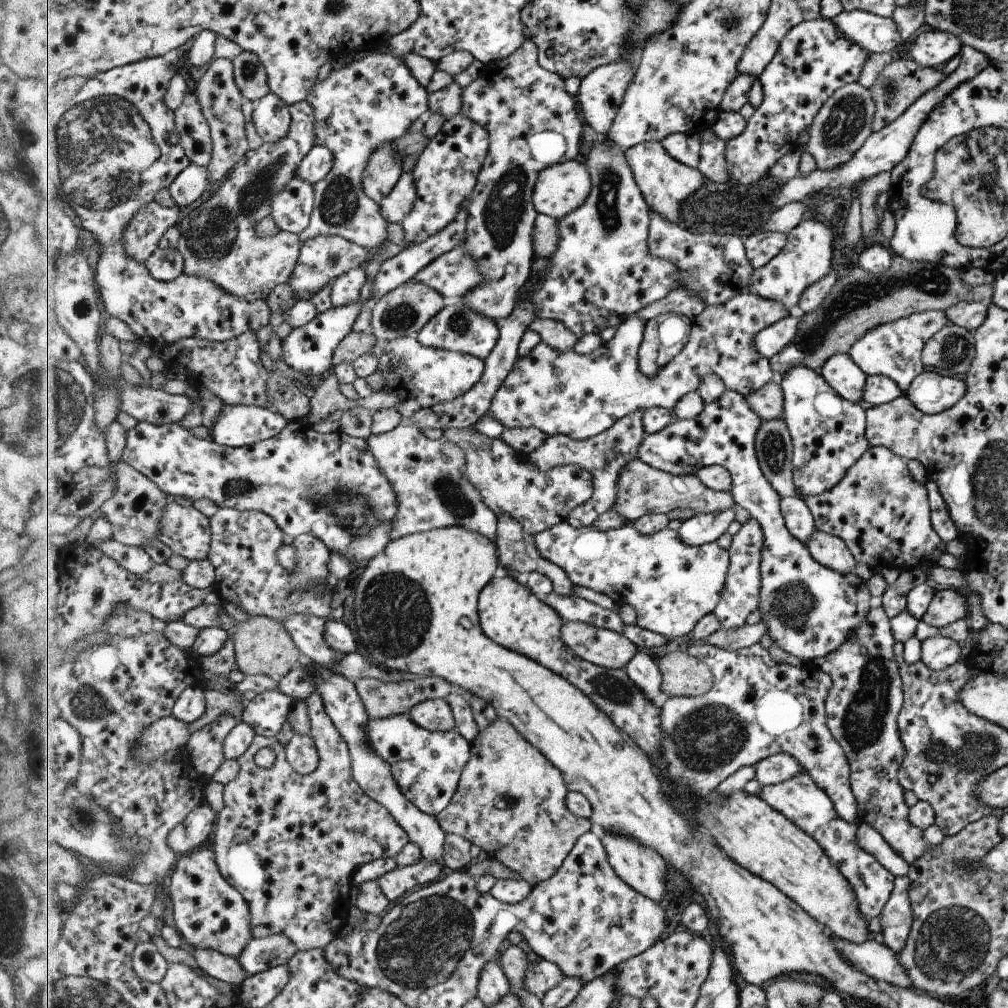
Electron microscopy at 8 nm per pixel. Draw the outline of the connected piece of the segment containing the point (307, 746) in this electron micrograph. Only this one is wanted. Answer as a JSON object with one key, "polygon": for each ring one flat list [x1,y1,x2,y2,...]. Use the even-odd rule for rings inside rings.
{"polygon":[[294,733,286,743,285,758,302,775,315,772,320,763,320,754,314,738,299,733]]}

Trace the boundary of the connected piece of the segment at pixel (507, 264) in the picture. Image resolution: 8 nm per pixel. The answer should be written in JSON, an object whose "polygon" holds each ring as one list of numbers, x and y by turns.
{"polygon":[[525,27,525,42,510,57,497,64,491,75,477,77,464,88,464,108,461,114,481,123,491,135,491,146,483,168,480,170,476,189,468,206,470,217,464,249,477,263,484,281,469,291,463,304,485,318,503,324,516,308,520,290,532,276,534,257,534,230,539,214,533,202,535,183,540,172,554,163,580,159,579,146,583,136,583,121,579,118,577,99,566,89,566,79,560,74,545,70,538,59,538,46,533,33]]}

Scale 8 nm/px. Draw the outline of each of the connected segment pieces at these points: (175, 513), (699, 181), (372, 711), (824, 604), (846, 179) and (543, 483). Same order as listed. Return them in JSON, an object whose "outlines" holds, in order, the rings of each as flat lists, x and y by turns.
{"outlines":[[[183,497,167,504,158,529,157,539,175,555,189,561,209,559,213,537,210,518,194,506,193,499]],[[662,141,635,145,627,151,626,156,650,209,671,222,679,223,682,220,682,204,688,196,704,186,706,176,698,168,679,162]],[[418,676,410,681,396,683,385,682,373,677,363,677,355,683,371,719,382,719,410,712,419,703,431,699,447,699,448,694,455,690,455,686,450,680,438,676]],[[727,389,719,400,706,403,699,417,676,419,661,432,647,435,640,446,640,459,656,469,676,475,696,475,701,467,713,464,726,466,732,472,734,483,731,493,736,499,736,504,745,508,764,527,761,608,759,608,762,614,761,622,767,625,767,634,773,642,786,653,795,655,811,665,817,657,824,657,841,646,852,630,862,624,868,614,870,594,867,582,856,574,852,572,841,574,815,562,806,544,788,529,782,513,782,496,764,475,758,459,756,440,763,421,753,410,746,396]],[[962,45,960,50,960,61,949,75,947,75,937,86,934,86,931,90,924,92,917,97,906,109,902,112,893,122,885,125,881,130,872,132,859,150,854,154,853,158,849,160,845,165,841,165,837,169,830,171,822,171,815,169,809,176,803,176,801,174,792,178,785,187,772,195,772,203,777,207,784,207,787,203,799,201,804,202,805,199,811,198,819,192,823,192,827,195,828,189,854,187,857,182,861,180,867,180,873,175,886,172,895,166,906,154,919,128,920,124,926,119,926,116,932,111,944,97,946,97,950,91,955,90,962,82,973,78,980,70,983,70,991,60,985,56,982,52,975,50,972,46]],[[475,428,449,429,444,434,452,441,458,442,466,450,468,454,466,477,473,483,473,486,477,487,477,490,480,490,485,504,496,512,498,518,501,515,511,515,533,536,561,524,561,521,567,520,569,513,574,508,587,502,593,496,594,476,582,466,565,465,544,473,529,460,520,461,517,458,519,454,517,454,516,450,509,446,509,443,503,442,501,437,492,439,477,432]]]}

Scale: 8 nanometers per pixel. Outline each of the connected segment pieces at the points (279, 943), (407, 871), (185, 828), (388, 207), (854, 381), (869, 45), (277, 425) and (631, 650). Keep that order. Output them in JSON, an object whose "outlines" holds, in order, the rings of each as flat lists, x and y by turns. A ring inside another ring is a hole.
{"outlines":[[[288,936,253,938,238,960,250,977,279,965,287,965,297,951,297,945]],[[422,858,421,862,408,867,397,866,377,880,387,898,397,903,405,895,416,891,419,886,435,882,441,872,443,864]],[[205,802,167,836,166,845,177,855,183,856,199,850,207,844,213,826,218,819,215,810]],[[405,172,392,193,381,201,381,210,390,223,403,223,412,212,417,199,418,188,414,172]],[[834,354,817,372,842,399,851,402,861,400,867,375,852,361,849,354]],[[841,11,831,19,838,35,870,53,891,51,901,42,897,27,890,18,862,11]],[[225,404,210,428,211,441,239,449,280,435,288,425,281,414,255,405]],[[567,621,562,637,581,658,610,669,625,669,639,652,637,644,624,634,581,621]]]}

